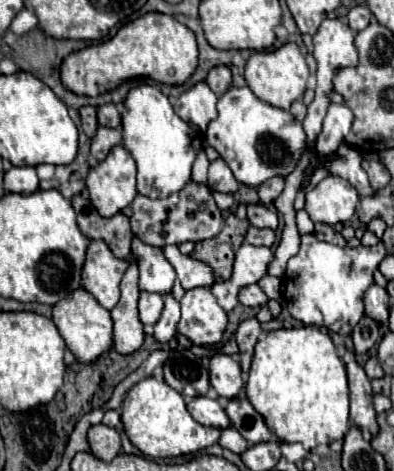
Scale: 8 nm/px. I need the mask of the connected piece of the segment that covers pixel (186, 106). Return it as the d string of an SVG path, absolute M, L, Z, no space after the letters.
M197 83L185 91L175 105L177 115L193 125L197 131L205 131L207 125L217 117L217 95L209 89L207 83Z

